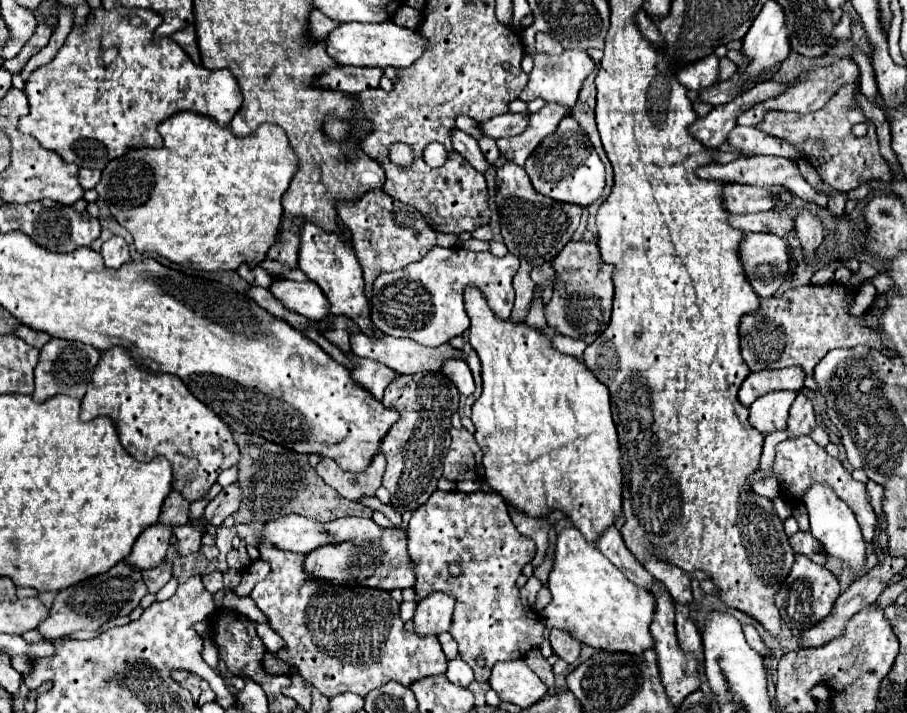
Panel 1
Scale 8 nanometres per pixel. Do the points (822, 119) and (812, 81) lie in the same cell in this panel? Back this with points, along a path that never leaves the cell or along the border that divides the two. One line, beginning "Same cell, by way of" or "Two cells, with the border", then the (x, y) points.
Two cells, with the border (765, 116), (771, 110), (799, 114), (816, 112), (825, 107), (827, 102), (842, 87), (849, 84), (856, 86)

